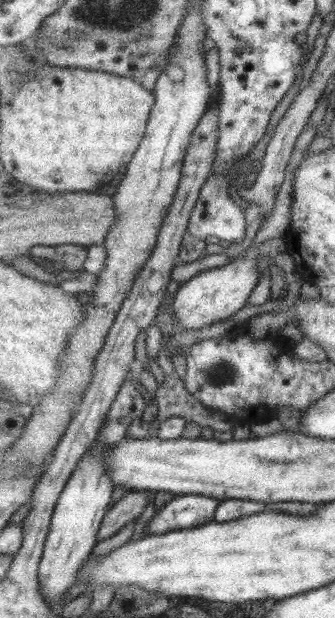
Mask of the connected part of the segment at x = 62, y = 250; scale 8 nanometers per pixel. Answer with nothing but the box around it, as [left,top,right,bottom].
[28,245,88,271]

